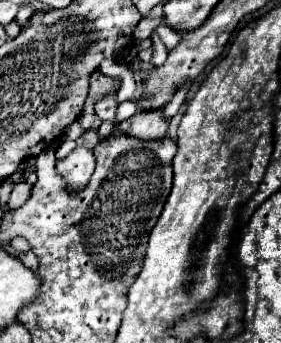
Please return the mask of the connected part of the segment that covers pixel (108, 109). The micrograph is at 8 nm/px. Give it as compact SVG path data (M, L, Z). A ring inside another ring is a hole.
M106 97L106 99L96 103L96 115L100 119L114 119L116 117L116 107L118 107L118 101L114 97Z

